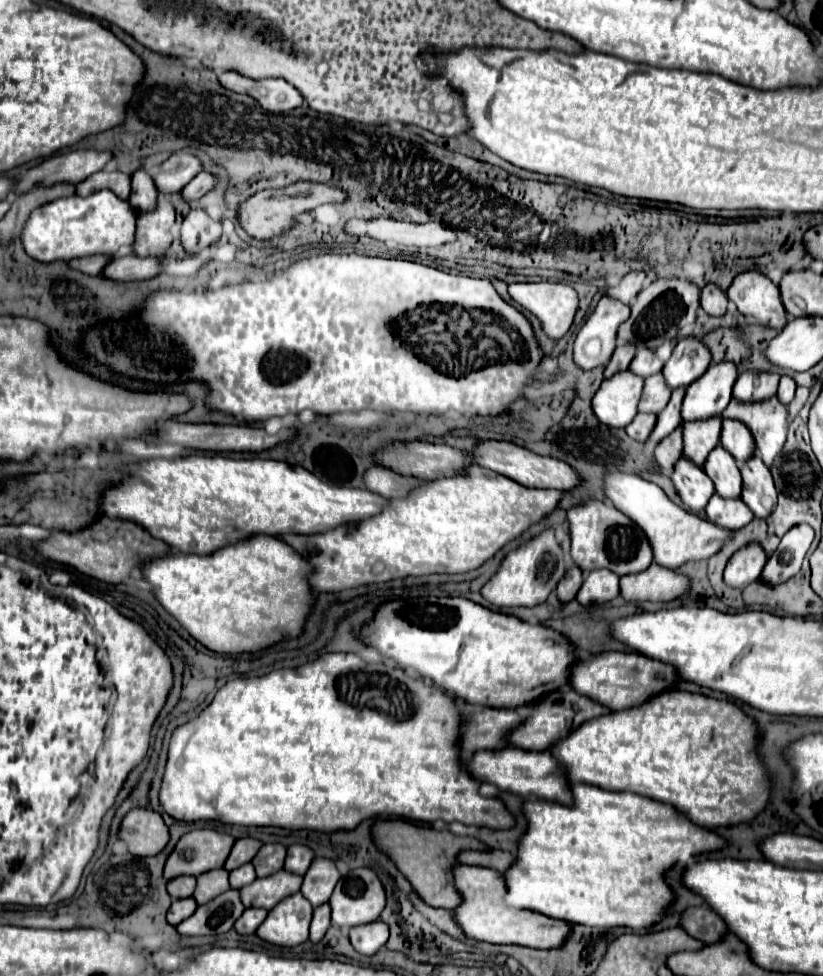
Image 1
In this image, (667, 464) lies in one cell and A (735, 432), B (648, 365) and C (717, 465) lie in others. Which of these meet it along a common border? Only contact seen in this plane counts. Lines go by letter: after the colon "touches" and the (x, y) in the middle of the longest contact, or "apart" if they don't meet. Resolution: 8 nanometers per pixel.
A: apart
B: apart
C: apart

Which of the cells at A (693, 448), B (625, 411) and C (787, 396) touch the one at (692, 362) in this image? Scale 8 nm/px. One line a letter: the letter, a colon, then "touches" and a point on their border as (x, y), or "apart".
A: apart
B: apart
C: apart

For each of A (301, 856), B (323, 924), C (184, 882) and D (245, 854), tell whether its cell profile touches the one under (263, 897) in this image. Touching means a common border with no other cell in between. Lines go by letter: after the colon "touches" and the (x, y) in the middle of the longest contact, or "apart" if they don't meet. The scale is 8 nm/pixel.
A: touches (292, 872)
B: apart
C: apart
D: apart

